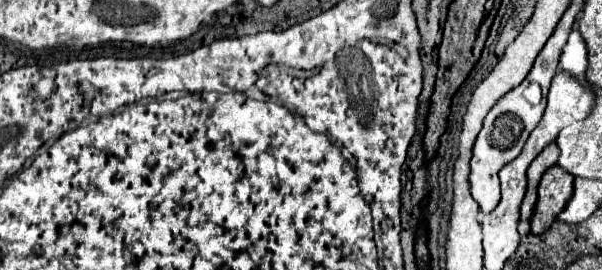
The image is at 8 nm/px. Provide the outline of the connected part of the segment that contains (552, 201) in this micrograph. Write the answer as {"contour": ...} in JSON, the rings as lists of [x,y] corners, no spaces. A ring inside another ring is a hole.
{"contour":[[[553,165],[545,171],[539,183],[539,199],[535,205],[535,213],[531,217],[531,233],[539,235],[557,219],[573,193],[575,177]]]}

